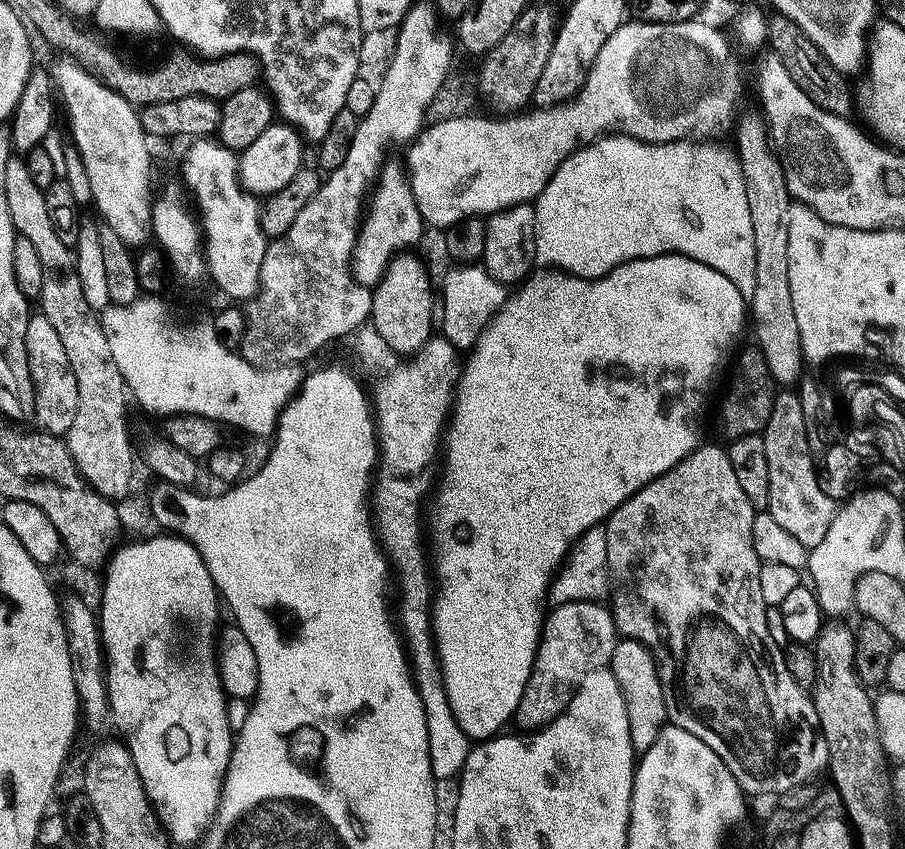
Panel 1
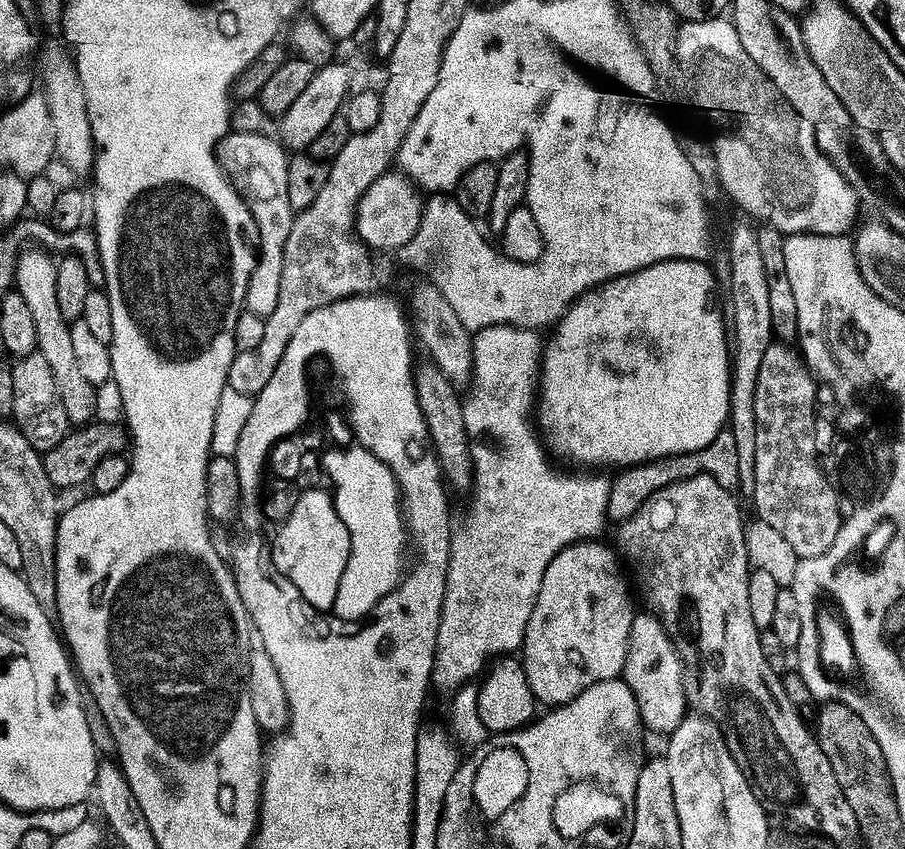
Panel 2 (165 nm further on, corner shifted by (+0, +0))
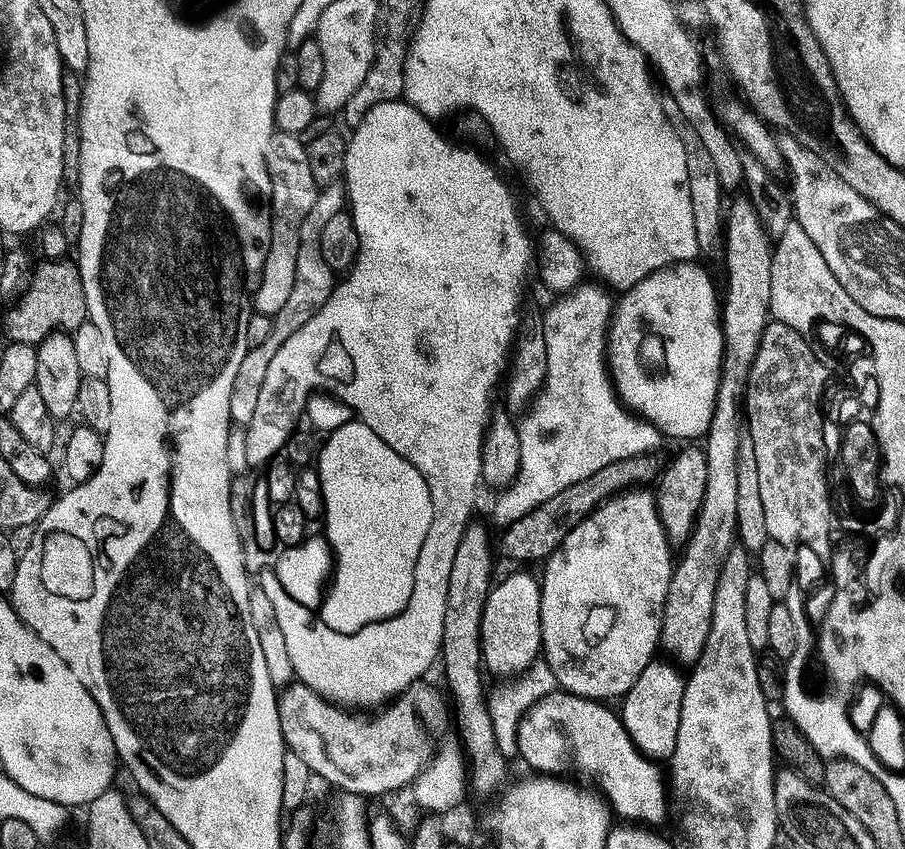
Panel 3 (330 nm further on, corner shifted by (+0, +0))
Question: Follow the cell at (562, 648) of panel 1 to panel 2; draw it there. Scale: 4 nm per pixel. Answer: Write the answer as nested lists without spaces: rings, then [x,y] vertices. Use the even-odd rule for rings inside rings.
[[[581,542],[567,548],[546,572],[522,649],[522,663],[530,682],[530,690],[541,705],[568,704],[590,690],[590,686],[598,686],[598,682],[610,682],[623,677],[628,661],[630,632],[638,612],[632,609],[632,596],[620,573],[621,557],[600,543],[604,542]]]

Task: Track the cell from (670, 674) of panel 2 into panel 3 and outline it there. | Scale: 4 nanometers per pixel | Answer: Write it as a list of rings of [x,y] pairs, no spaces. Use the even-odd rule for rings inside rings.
[[[747,198],[736,200],[726,212],[726,240],[728,244],[728,268],[732,277],[728,280],[728,294],[724,296],[722,304],[722,323],[724,325],[724,369],[720,375],[718,398],[712,425],[706,437],[706,455],[708,457],[708,481],[706,494],[700,507],[700,516],[696,520],[696,527],[686,541],[683,549],[684,557],[679,557],[672,574],[670,594],[666,598],[664,607],[664,625],[660,631],[660,648],[668,651],[677,665],[695,666],[700,663],[704,655],[704,647],[710,638],[712,629],[712,611],[714,598],[718,590],[718,582],[722,574],[722,566],[732,552],[738,536],[736,519],[738,518],[738,454],[739,442],[742,435],[742,403],[748,394],[750,374],[754,370],[754,358],[758,358],[758,346],[762,346],[762,334],[768,329],[772,315],[772,270],[774,244],[770,235],[755,213],[754,206]]]

